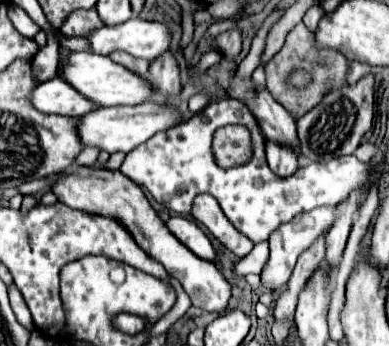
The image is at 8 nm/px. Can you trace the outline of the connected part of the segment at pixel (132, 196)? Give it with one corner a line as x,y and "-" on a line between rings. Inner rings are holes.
80,167
72,175
66,175
56,181
52,187
54,195
58,201
72,209
86,211
90,215
106,215
118,223
122,223
134,241
144,249
152,259
164,265
164,269
180,281
184,291
188,293
190,301
194,307
200,307
204,311
222,311
228,305
230,299
230,285
218,271
218,267
206,259
200,259
194,255
188,247
184,247
164,225
164,221
158,217
158,213
152,209
148,203
146,195
142,189
130,181
126,175
120,171
108,171
108,169
98,169
98,167

